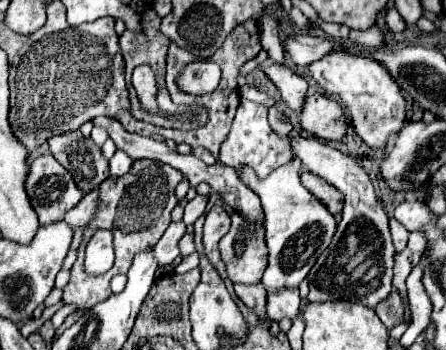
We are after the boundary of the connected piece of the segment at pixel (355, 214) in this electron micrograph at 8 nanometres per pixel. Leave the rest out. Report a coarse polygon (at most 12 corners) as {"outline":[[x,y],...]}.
{"outline":[[293,134],[293,154],[345,196],[309,302],[375,308],[389,296],[393,240],[367,172]]}

